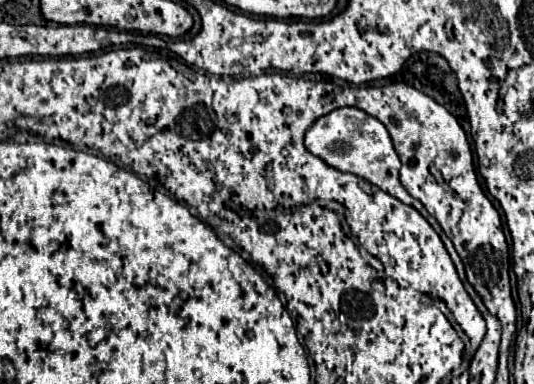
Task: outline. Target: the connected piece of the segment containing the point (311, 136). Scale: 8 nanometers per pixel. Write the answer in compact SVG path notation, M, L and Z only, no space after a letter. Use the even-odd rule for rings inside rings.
M345 106L345 108L337 108L321 118L317 118L309 130L305 132L305 148L321 158L325 164L329 164L331 168L339 170L339 172L349 172L355 176L365 178L367 182L379 186L381 190L385 190L387 194L399 198L403 204L409 204L413 208L417 208L437 230L439 226L435 224L435 220L429 216L429 212L425 210L425 206L415 200L399 182L399 156L393 148L391 136L387 132L387 128L373 116L369 116L367 112L353 108L353 106Z

